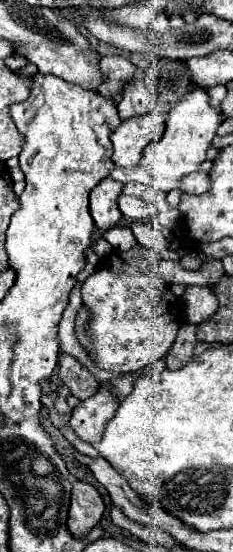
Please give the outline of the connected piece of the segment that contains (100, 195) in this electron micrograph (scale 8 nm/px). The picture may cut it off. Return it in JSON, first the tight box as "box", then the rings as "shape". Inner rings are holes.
{"box":[90,177,122,231],"shape":[[[112,177],[104,179],[104,183],[98,183],[94,189],[92,189],[92,195],[90,195],[90,215],[94,219],[94,225],[100,229],[100,231],[106,231],[114,225],[118,225],[122,213],[118,209],[118,195],[122,193],[122,183],[114,181]]]}

